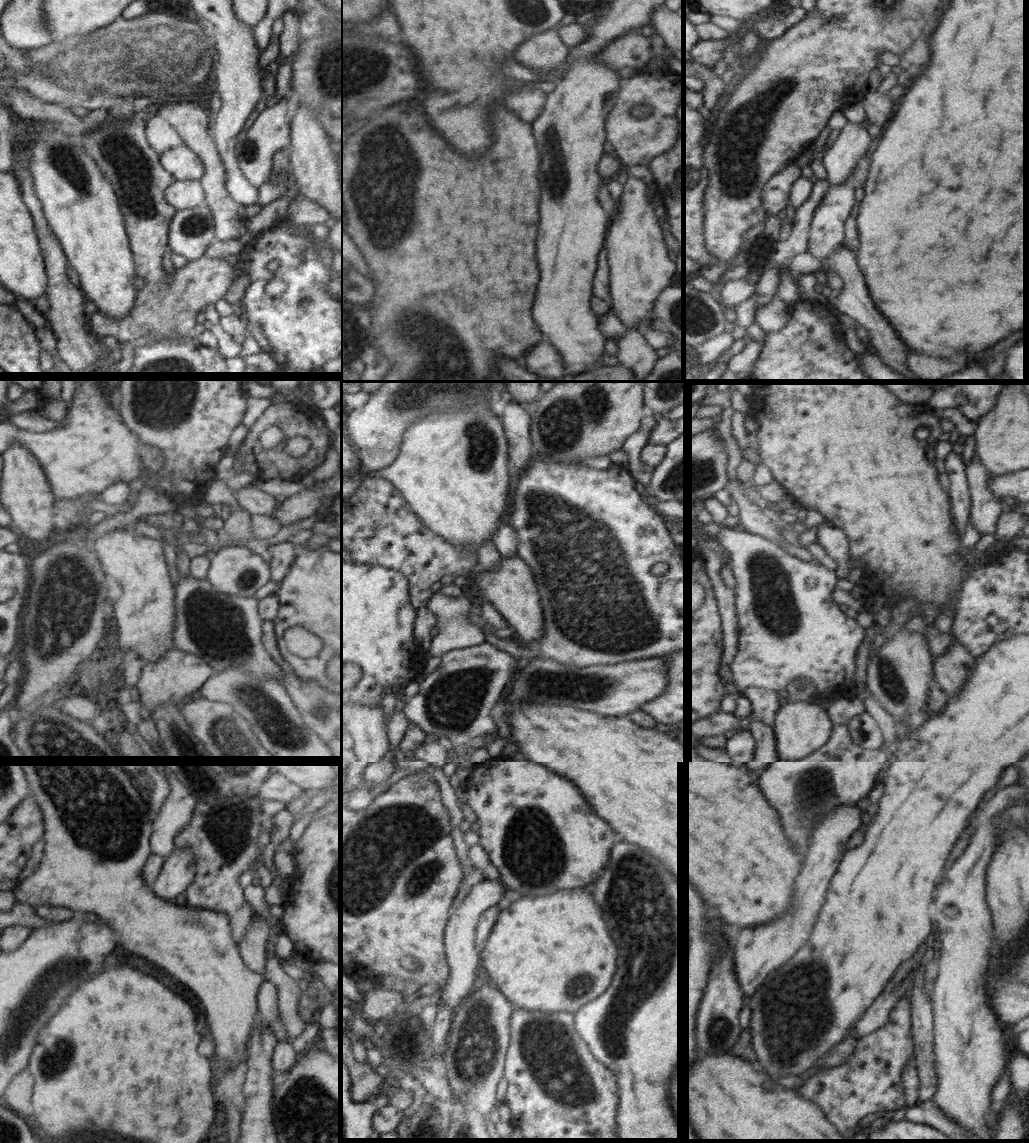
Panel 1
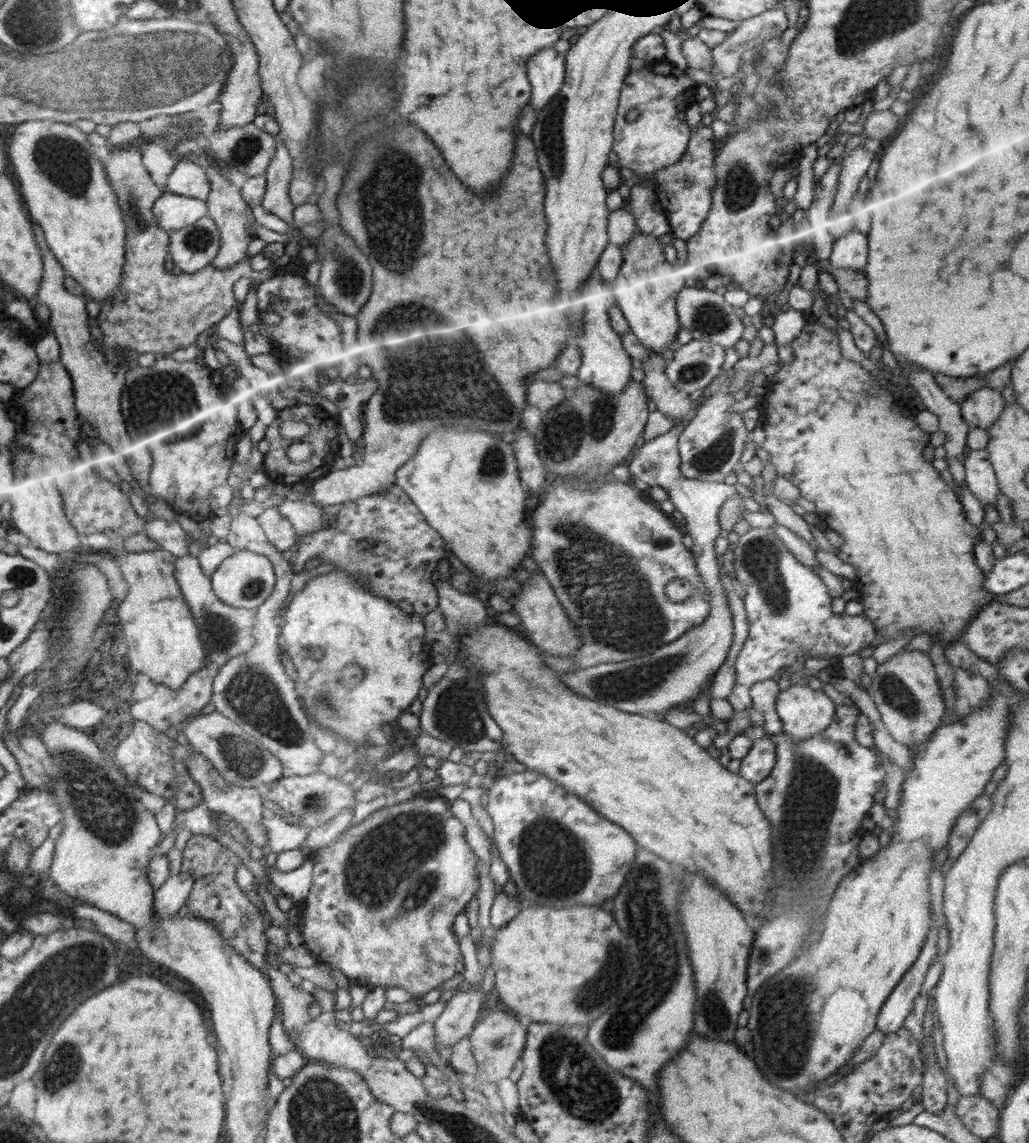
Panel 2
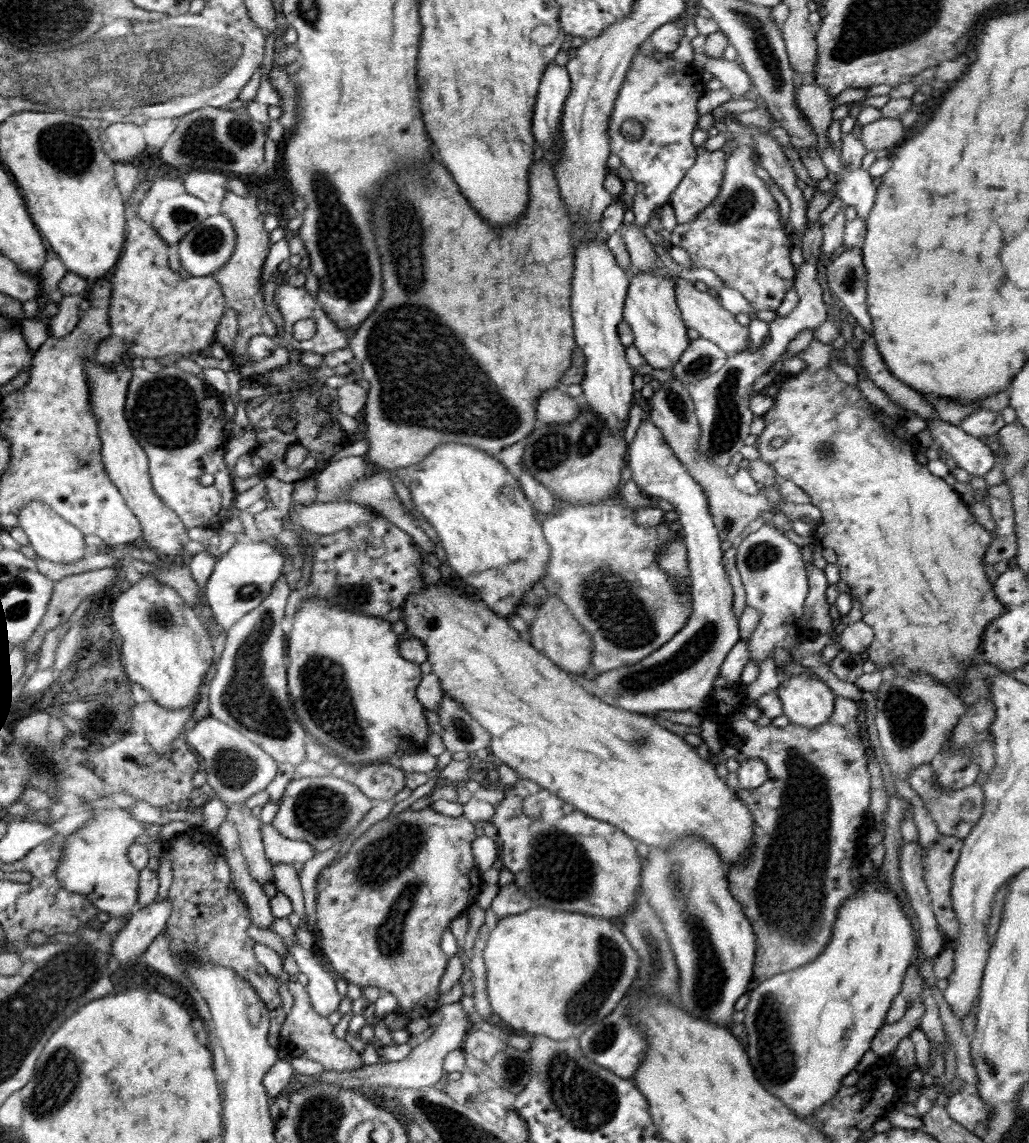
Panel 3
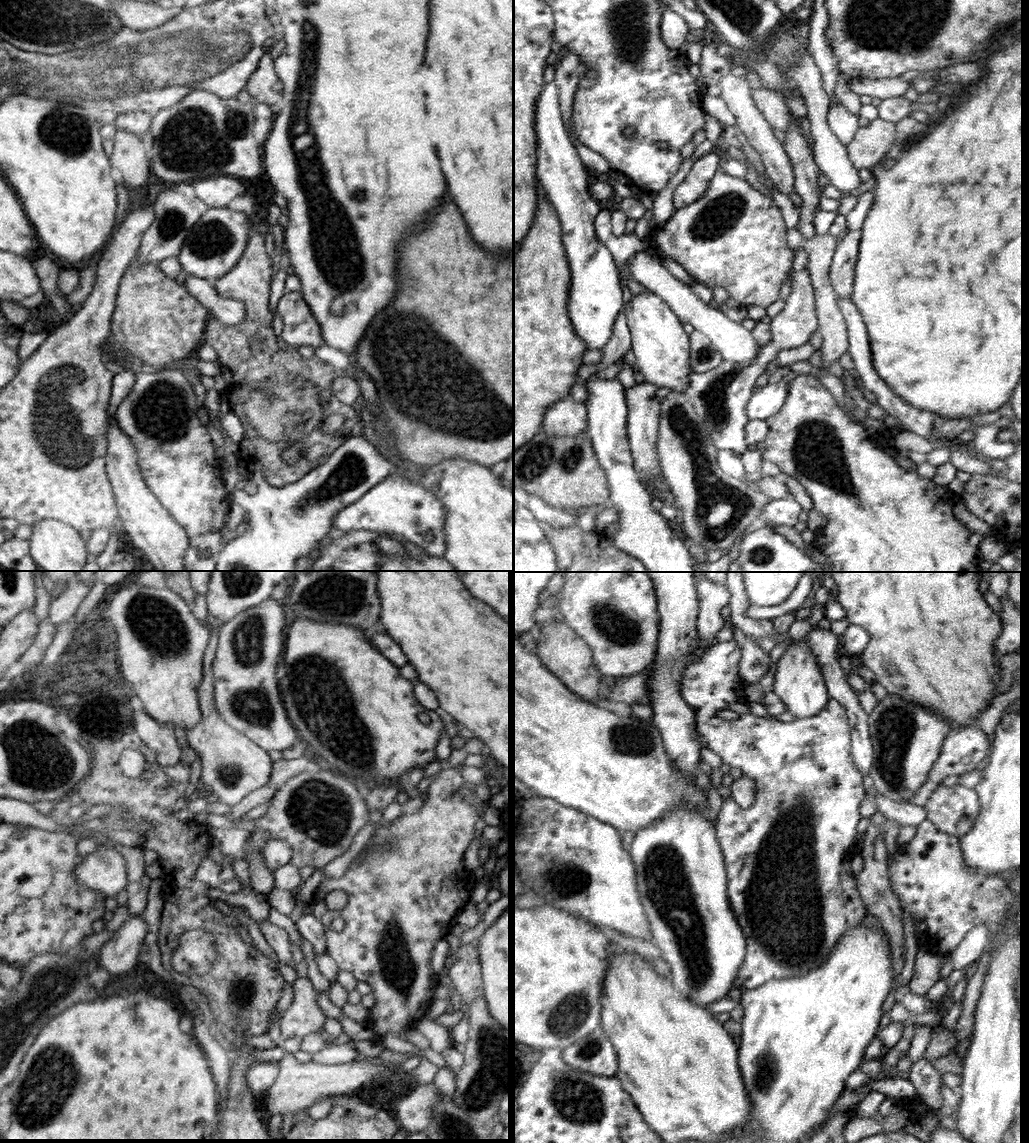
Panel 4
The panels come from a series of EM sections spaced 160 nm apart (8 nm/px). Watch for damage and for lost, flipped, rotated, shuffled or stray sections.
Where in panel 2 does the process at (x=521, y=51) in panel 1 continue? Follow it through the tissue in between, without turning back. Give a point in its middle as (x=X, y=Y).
(x=547, y=69)

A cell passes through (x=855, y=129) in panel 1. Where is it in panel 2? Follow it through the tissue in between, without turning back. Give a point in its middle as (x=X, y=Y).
(x=853, y=168)

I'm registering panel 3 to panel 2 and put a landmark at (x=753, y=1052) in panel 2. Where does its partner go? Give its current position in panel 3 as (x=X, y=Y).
(x=749, y=1053)

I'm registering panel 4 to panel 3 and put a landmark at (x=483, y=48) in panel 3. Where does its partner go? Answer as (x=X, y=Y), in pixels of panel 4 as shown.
(x=480, y=46)

